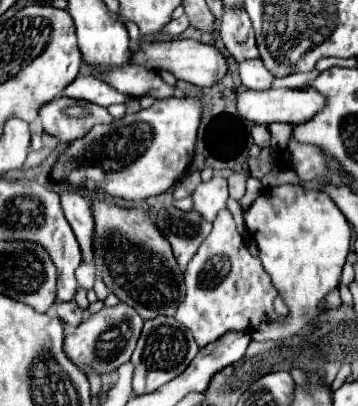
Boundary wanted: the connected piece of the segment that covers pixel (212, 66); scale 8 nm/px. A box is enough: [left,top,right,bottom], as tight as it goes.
[131,38,229,88]

